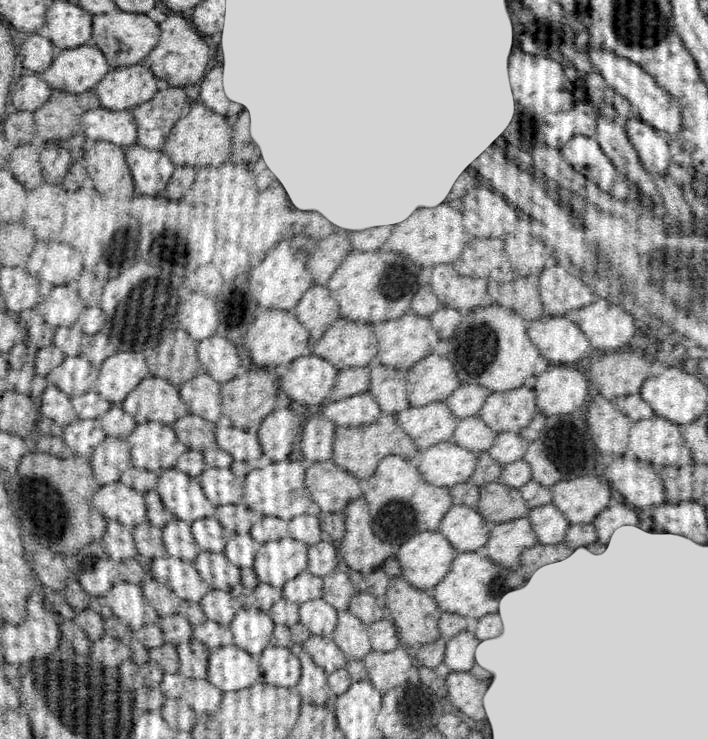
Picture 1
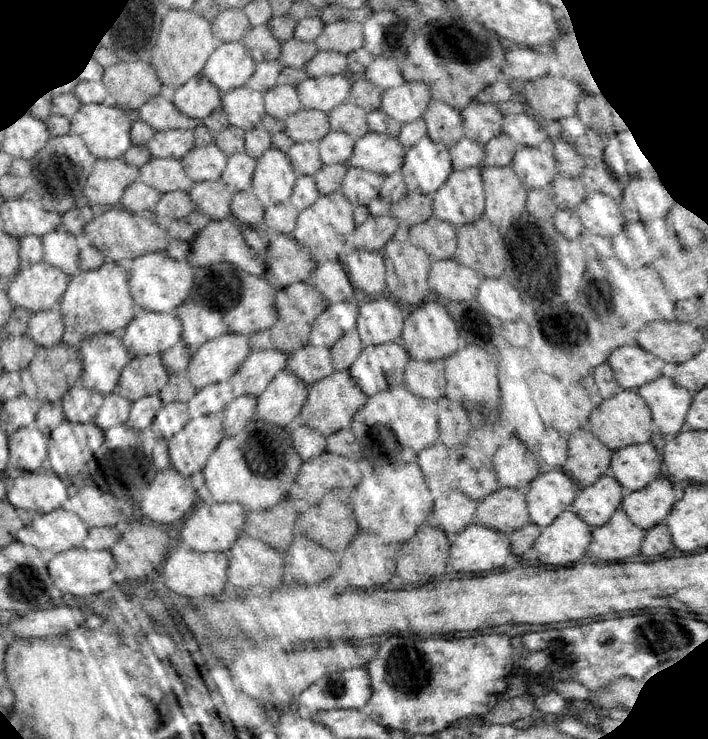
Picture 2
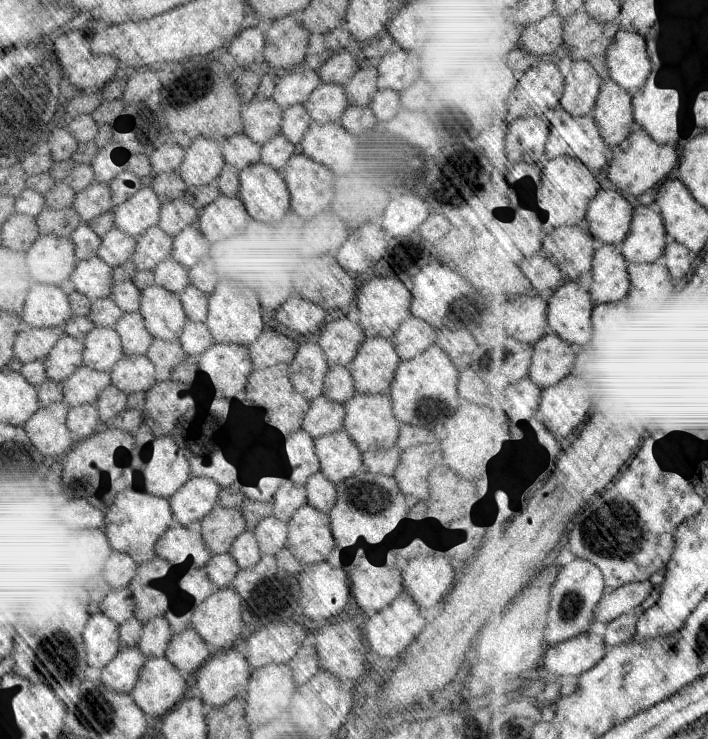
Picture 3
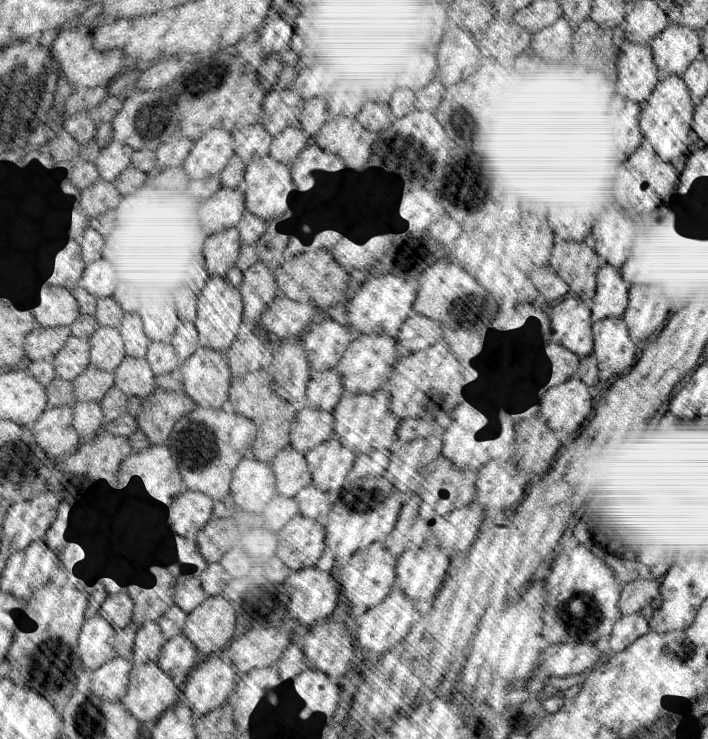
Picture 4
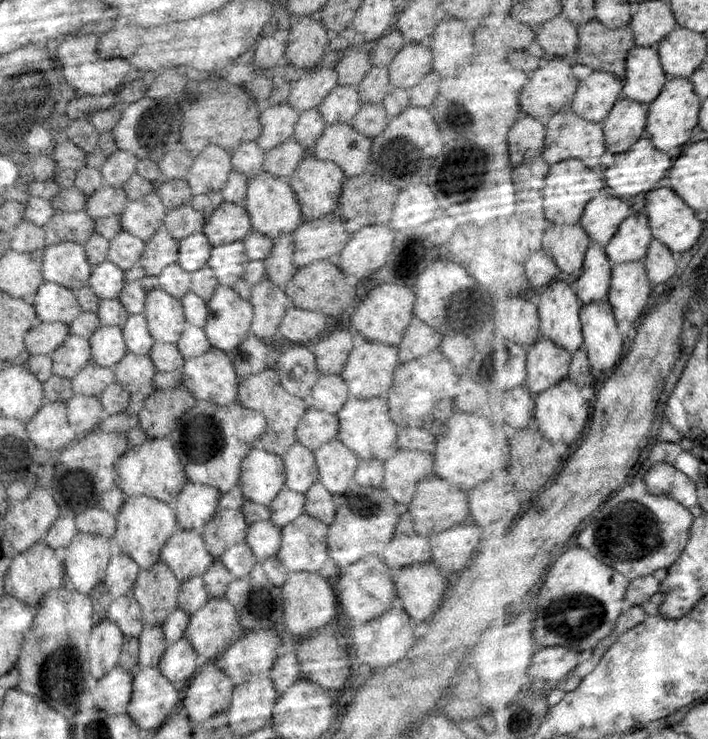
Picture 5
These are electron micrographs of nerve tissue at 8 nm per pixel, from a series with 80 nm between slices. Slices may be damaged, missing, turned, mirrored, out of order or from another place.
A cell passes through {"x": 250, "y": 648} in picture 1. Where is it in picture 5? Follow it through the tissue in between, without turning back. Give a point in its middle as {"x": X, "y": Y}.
{"x": 105, "y": 280}

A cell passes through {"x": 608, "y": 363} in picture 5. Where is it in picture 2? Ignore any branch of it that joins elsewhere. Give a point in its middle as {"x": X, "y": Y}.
{"x": 564, "y": 542}

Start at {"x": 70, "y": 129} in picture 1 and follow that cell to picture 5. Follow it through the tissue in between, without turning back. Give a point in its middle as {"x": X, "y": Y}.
{"x": 603, "y": 49}

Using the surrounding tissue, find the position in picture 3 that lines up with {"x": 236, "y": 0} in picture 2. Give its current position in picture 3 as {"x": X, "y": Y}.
{"x": 4, "y": 209}

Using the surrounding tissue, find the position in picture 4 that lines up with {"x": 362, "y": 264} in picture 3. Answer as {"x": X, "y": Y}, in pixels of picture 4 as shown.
{"x": 361, "y": 259}

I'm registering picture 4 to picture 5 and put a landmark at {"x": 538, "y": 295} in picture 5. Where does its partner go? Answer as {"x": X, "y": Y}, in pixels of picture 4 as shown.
{"x": 547, "y": 308}

